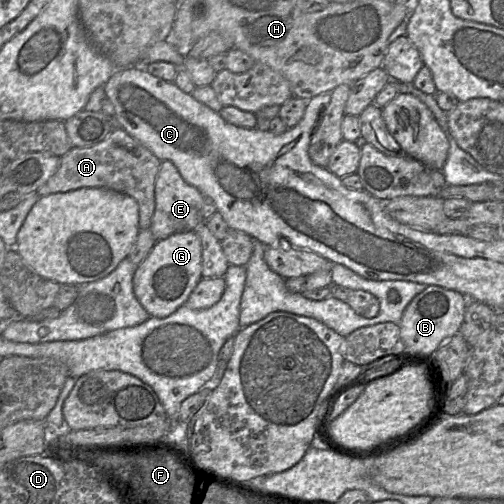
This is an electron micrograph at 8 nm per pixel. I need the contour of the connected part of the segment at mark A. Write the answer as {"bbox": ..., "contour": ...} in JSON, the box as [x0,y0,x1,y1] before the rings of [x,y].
{"bbox":[36,129,161,230],"contour":[[[114,129],[100,143],[91,147],[72,147],[60,157],[60,166],[36,192],[40,197],[54,193],[64,193],[80,188],[107,188],[133,197],[139,205],[139,227],[144,230],[150,227],[155,210],[155,181],[161,161],[146,147],[131,137],[123,129]]]}

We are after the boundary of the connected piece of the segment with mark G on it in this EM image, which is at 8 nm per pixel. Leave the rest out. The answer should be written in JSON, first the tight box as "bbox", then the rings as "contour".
{"bbox":[133,231,202,318],"contour":[[[195,231],[175,233],[156,242],[133,276],[133,291],[150,317],[165,318],[185,304],[202,279],[202,246]]]}

